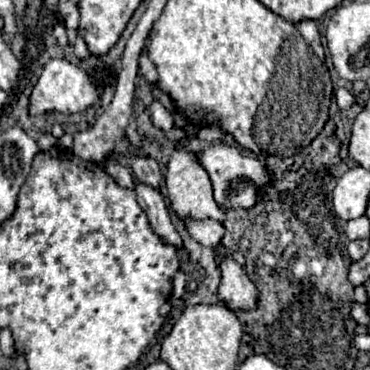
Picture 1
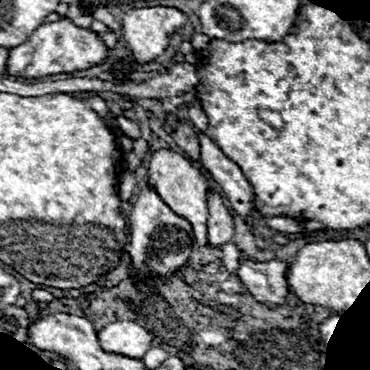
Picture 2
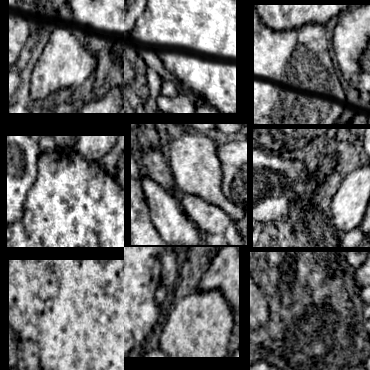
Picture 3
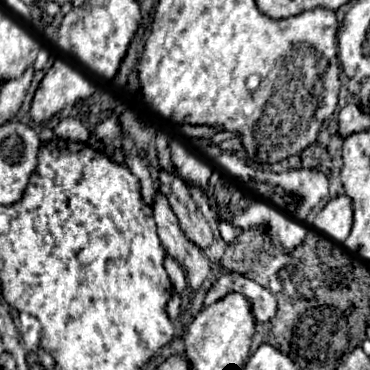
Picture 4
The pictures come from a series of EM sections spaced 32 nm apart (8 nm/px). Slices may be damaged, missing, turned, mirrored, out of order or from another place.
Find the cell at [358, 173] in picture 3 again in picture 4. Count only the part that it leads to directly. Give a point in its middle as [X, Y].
[333, 226]

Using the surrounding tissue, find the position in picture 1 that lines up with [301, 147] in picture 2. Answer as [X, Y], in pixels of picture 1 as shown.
[100, 271]

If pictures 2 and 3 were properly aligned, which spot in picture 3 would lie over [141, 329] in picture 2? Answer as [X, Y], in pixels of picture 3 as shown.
[336, 212]

